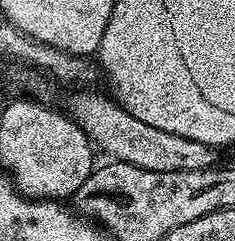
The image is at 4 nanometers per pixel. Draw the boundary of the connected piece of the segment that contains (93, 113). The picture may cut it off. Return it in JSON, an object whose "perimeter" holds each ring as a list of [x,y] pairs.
{"perimeter":[[[81,88],[69,98],[67,113],[73,123],[85,133],[89,141],[98,151],[101,150],[114,162],[135,164],[135,168],[147,168],[151,172],[195,172],[196,170],[211,170],[218,165],[218,151],[207,144],[199,144],[199,140],[187,140],[183,136],[175,136],[173,132],[162,132],[160,128],[151,128],[151,124],[143,124],[143,120],[135,120],[131,112],[127,112],[112,97],[104,98],[101,94],[92,94],[89,88]]]}

